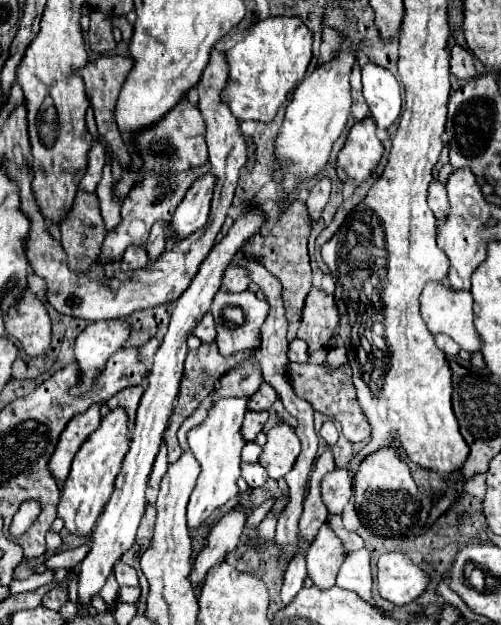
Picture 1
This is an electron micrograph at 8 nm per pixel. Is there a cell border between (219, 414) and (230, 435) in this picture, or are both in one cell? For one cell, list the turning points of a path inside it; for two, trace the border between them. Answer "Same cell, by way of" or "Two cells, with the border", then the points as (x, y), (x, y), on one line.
Same cell, by way of (227, 426)

